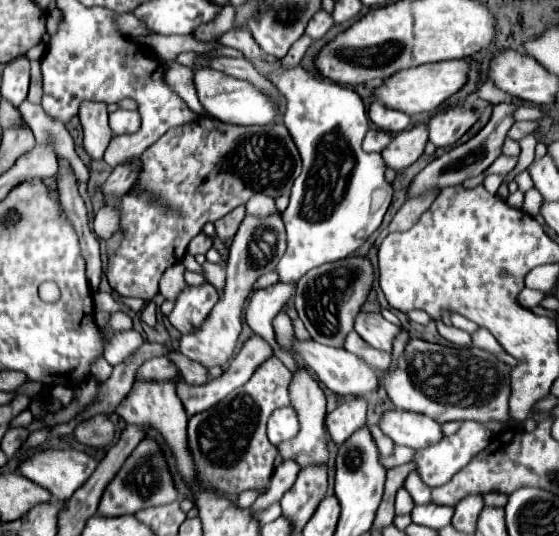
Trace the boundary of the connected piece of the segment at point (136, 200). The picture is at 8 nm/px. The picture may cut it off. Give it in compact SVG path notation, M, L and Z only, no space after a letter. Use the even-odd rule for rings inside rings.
M201 114L195 124L167 130L141 154L141 164L143 172L139 176L139 194L111 194L107 198L107 204L119 210L119 230L123 232L119 248L107 254L107 280L119 296L135 296L145 302L151 302L159 294L159 280L163 272L183 260L187 244L207 222L227 216L237 206L247 204L247 200L257 192L271 198L289 196L295 178L301 174L299 150L281 122L265 126L237 126L221 122L209 114ZM161 206L169 208L169 212L164 213Z

